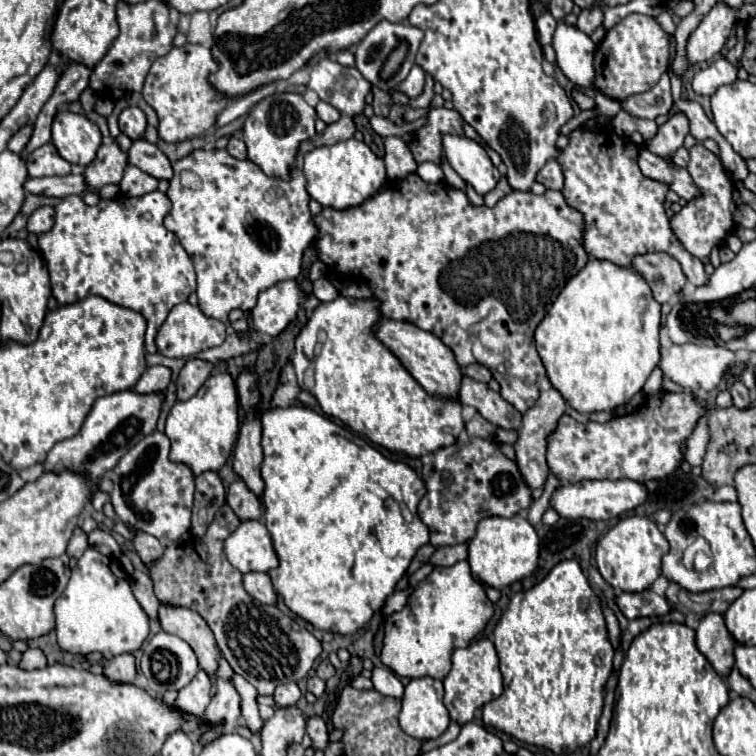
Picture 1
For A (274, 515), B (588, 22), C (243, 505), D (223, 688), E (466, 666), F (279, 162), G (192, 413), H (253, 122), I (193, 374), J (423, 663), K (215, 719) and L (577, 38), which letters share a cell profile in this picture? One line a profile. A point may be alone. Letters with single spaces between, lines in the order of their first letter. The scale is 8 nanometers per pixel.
A
B
C
D K
E
F H
G
I
J
L

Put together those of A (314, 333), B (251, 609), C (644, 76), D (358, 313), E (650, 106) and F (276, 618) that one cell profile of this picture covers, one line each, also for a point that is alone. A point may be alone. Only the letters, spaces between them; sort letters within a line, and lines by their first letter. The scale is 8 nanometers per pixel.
A D
B F
C
E

